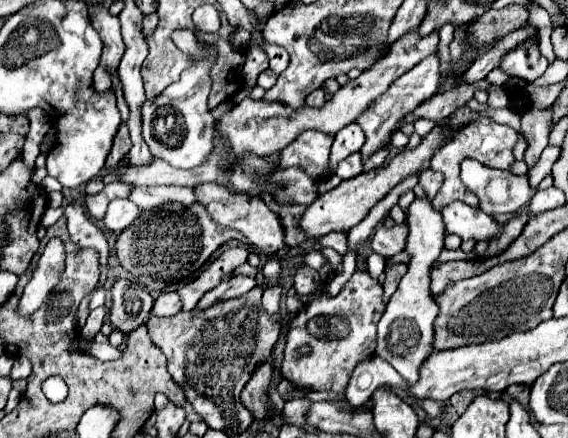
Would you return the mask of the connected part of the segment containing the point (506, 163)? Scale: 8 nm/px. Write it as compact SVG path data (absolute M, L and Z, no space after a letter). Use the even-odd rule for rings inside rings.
M487 117L469 123L461 133L455 133L455 139L451 139L451 143L447 143L447 147L439 149L435 153L435 159L431 159L431 169L433 171L441 171L445 175L445 183L441 187L441 191L435 195L433 209L435 211L443 211L443 207L447 207L453 201L463 201L467 205L477 207L477 199L475 195L471 195L465 187L461 177L459 177L459 165L463 159L477 159L479 163L487 165L487 167L495 167L495 169L509 169L515 161L513 157L513 147L519 141L519 133L515 129L511 129L509 125L499 125Z

